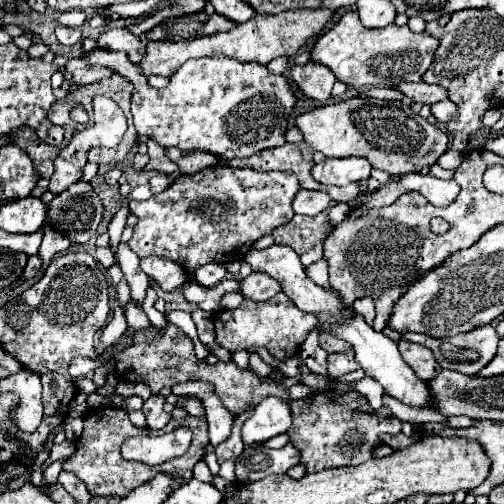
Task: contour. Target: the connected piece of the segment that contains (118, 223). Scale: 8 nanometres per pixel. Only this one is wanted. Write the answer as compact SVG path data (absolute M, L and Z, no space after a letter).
M124 205L124 207L118 209L118 213L114 215L114 219L112 219L110 225L108 225L110 249L112 249L114 257L116 257L116 245L120 245L120 235L122 235L122 229L126 227L126 217L128 217L128 215L130 215L130 209L128 209L128 205Z

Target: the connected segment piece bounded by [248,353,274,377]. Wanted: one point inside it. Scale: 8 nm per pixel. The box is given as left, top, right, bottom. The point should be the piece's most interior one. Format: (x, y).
(256, 365)

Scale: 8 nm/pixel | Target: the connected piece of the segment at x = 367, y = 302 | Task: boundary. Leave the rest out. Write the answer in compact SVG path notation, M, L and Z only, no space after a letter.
M370 297L358 299L358 301L354 303L354 313L356 313L356 315L362 315L364 321L372 326L374 321L374 301L372 301Z

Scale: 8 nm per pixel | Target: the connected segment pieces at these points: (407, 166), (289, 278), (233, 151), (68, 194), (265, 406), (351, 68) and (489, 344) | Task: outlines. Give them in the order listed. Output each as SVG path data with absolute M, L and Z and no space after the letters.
M352 97L332 105L316 107L296 117L304 141L326 157L364 157L374 169L388 171L390 175L420 173L438 161L448 149L448 135L436 125L430 125L408 105L400 101L378 101Z
M272 245L272 247L262 249L262 251L250 249L250 251L244 255L244 261L250 263L250 267L252 267L254 271L262 271L262 273L268 273L270 277L274 277L274 279L280 283L282 291L288 295L288 299L290 299L296 307L300 307L302 311L314 313L314 315L318 317L320 325L328 325L332 317L340 317L342 313L348 311L346 307L342 307L340 295L338 295L334 289L322 289L322 287L318 287L316 283L312 283L312 281L308 279L304 267L302 267L302 263L300 263L300 257L298 257L290 247Z
M94 49L90 53L84 53L86 61L92 61L92 65L106 65L116 69L128 83L134 85L132 91L132 115L136 131L154 139L162 147L178 147L180 151L208 151L222 159L234 159L234 157L252 157L268 147L280 147L286 143L284 133L288 123L292 121L294 109L296 109L296 97L290 89L286 75L274 75L268 71L266 65L260 63L240 63L236 59L228 59L224 55L212 55L202 59L190 59L186 61L172 77L170 83L164 89L154 89L148 85L146 77L140 73L140 67L130 63L126 53L112 53L104 49Z
M78 181L56 195L48 209L48 221L72 243L86 243L96 235L102 219L102 203L90 183Z
M266 397L254 411L252 417L248 417L242 425L242 441L244 445L258 445L268 441L274 435L280 435L280 431L286 431L292 423L290 407L288 403Z
M348 11L328 33L316 41L312 61L330 67L338 81L354 89L368 85L392 87L400 81L420 81L428 71L438 45L440 41L436 37L430 37L428 33L412 33L408 25L398 27L396 23L390 23L382 29L366 29L360 23L358 13Z
M482 325L468 333L446 339L434 339L420 333L404 333L404 339L428 347L442 369L460 371L466 375L476 375L484 365L488 365L488 361L492 361L496 355L500 341L492 325Z

